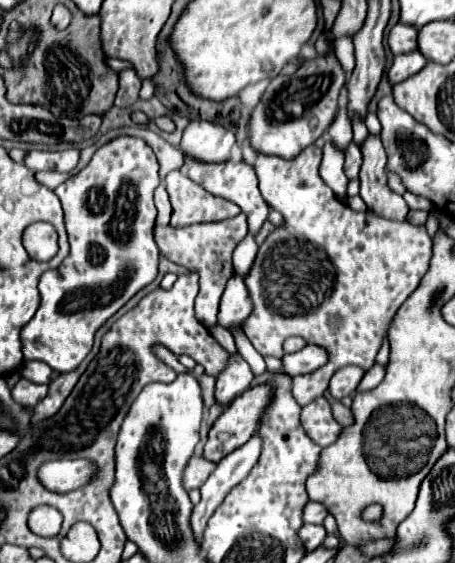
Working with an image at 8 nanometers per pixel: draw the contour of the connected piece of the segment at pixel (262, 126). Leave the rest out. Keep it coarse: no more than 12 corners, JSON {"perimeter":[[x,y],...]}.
{"perimeter":[[333,52],[273,78],[251,148],[285,160],[333,122],[345,72]]}

